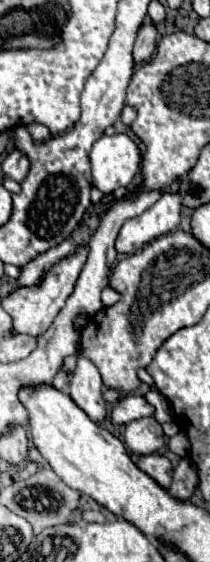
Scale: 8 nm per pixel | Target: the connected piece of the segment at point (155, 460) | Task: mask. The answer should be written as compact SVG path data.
M160 454L140 456L138 468L142 472L146 472L152 480L156 480L158 486L162 486L164 490L170 488L170 482L172 482L172 464L170 464L170 460L166 456L160 456Z

